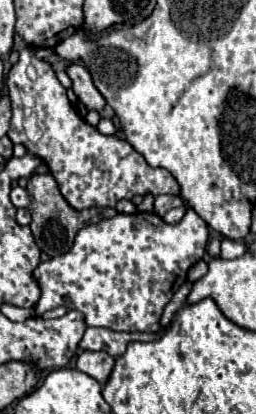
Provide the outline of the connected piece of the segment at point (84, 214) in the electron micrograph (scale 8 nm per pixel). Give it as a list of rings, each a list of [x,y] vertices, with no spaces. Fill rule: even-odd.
[[[33,174],[29,178],[29,184],[27,184],[27,192],[31,196],[31,204],[29,204],[29,212],[33,216],[31,220],[31,232],[35,236],[35,242],[39,246],[41,252],[45,252],[49,258],[53,256],[59,256],[59,254],[65,254],[71,250],[73,246],[73,240],[75,240],[75,234],[89,226],[91,220],[93,224],[101,222],[103,220],[103,214],[101,214],[101,208],[89,208],[89,210],[73,210],[65,198],[61,196],[59,188],[57,188],[57,182],[51,174]]]

